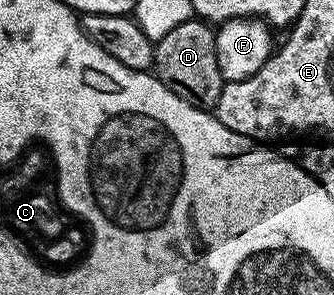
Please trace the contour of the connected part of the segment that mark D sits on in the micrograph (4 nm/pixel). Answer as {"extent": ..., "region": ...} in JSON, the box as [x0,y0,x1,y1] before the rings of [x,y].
{"extent":[153,19,225,110],"region":[[[192,19],[173,27],[169,35],[154,42],[153,72],[159,81],[191,106],[214,110],[225,84],[220,68],[217,67],[215,29],[202,19]]]}

